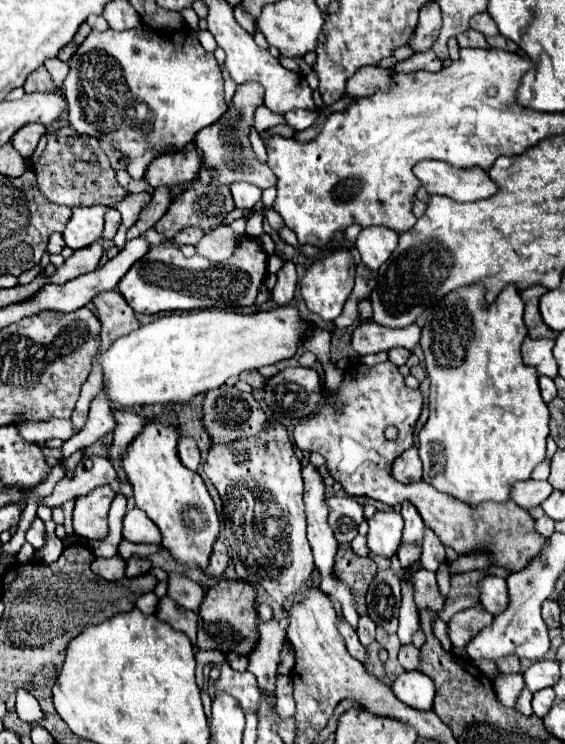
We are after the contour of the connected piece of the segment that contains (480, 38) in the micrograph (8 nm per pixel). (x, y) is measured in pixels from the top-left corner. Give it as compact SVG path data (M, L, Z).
M472 28L462 32L462 34L458 34L456 38L458 38L460 48L488 48L488 42L486 42L484 34L480 34L480 32L472 30Z

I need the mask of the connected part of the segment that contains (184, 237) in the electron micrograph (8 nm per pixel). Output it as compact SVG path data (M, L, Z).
M188 228L188 230L182 230L182 232L174 238L174 242L176 242L178 246L182 246L182 244L192 244L192 246L196 246L202 236L204 236L204 232L202 232L200 228Z

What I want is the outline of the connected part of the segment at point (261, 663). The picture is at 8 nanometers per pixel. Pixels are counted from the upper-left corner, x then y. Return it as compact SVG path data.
M314 568L310 574L310 580L306 580L300 590L296 590L292 596L288 596L284 600L284 608L282 608L282 616L280 618L272 618L268 622L260 622L258 630L260 630L260 642L254 648L254 652L248 656L250 666L248 670L256 676L256 682L260 686L260 690L264 694L274 694L276 690L276 668L280 664L280 652L282 646L286 644L286 626L288 626L288 614L290 608L298 602L302 602L306 598L306 592L310 588L318 588L320 586L320 574Z

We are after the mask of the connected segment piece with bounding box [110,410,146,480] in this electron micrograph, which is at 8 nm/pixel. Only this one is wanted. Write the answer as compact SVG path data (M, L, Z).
M112 410L112 416L116 422L116 428L114 428L114 442L112 442L112 450L110 450L110 462L118 470L120 478L126 480L126 472L120 466L120 454L140 434L146 420L130 410Z

